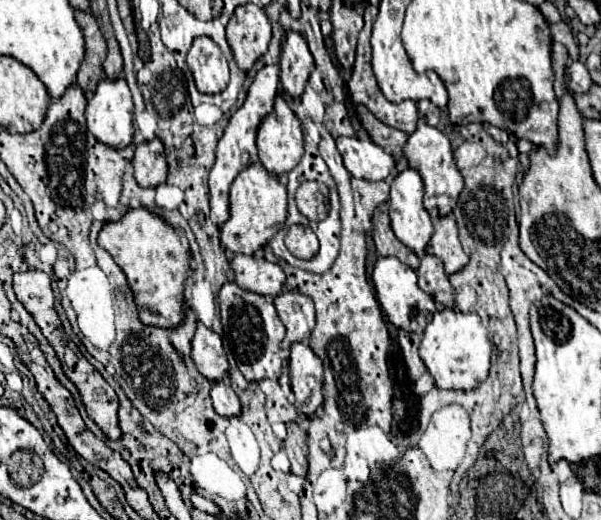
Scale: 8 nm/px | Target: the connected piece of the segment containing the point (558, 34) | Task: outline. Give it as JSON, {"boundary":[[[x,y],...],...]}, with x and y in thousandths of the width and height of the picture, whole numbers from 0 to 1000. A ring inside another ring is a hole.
{"boundary":[[[930,40],[930,44],[920,44],[920,48],[917,48],[917,71],[920,71],[920,79],[937,83],[937,87],[943,90],[947,106],[960,106],[957,75],[953,75],[950,56],[947,56],[947,48],[943,48],[940,40]]]}

